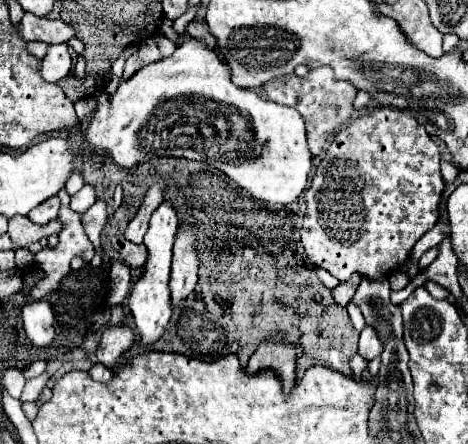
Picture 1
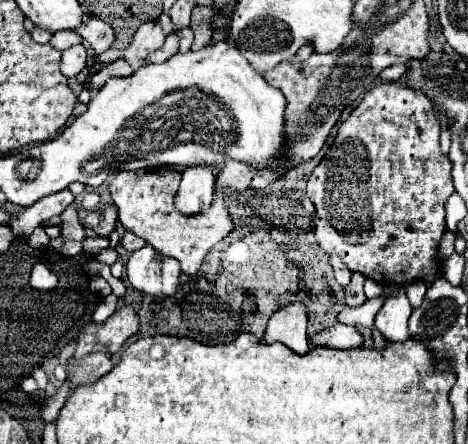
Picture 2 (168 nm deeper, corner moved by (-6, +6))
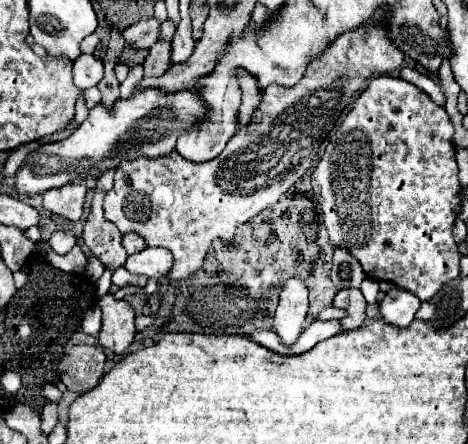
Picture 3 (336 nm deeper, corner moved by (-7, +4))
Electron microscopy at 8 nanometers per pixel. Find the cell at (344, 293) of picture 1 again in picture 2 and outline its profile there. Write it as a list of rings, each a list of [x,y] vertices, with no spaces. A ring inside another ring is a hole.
[[[353,273],[353,283],[349,287],[345,287],[345,303],[347,305],[359,307],[367,301],[367,297],[363,293],[363,283],[365,283],[365,277],[359,273]]]

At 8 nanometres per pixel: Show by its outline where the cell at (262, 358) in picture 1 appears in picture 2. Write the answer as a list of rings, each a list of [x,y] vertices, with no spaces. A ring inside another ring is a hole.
[[[289,303],[279,307],[265,329],[265,343],[283,343],[291,351],[303,355],[309,351],[309,339],[305,335],[307,327],[307,307],[303,303]]]

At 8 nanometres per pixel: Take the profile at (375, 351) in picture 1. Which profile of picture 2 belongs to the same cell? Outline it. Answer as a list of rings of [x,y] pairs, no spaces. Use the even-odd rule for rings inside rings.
[[[405,287],[389,295],[375,317],[375,327],[383,333],[387,341],[405,341],[409,337],[407,319],[411,315],[411,303],[407,299]]]

